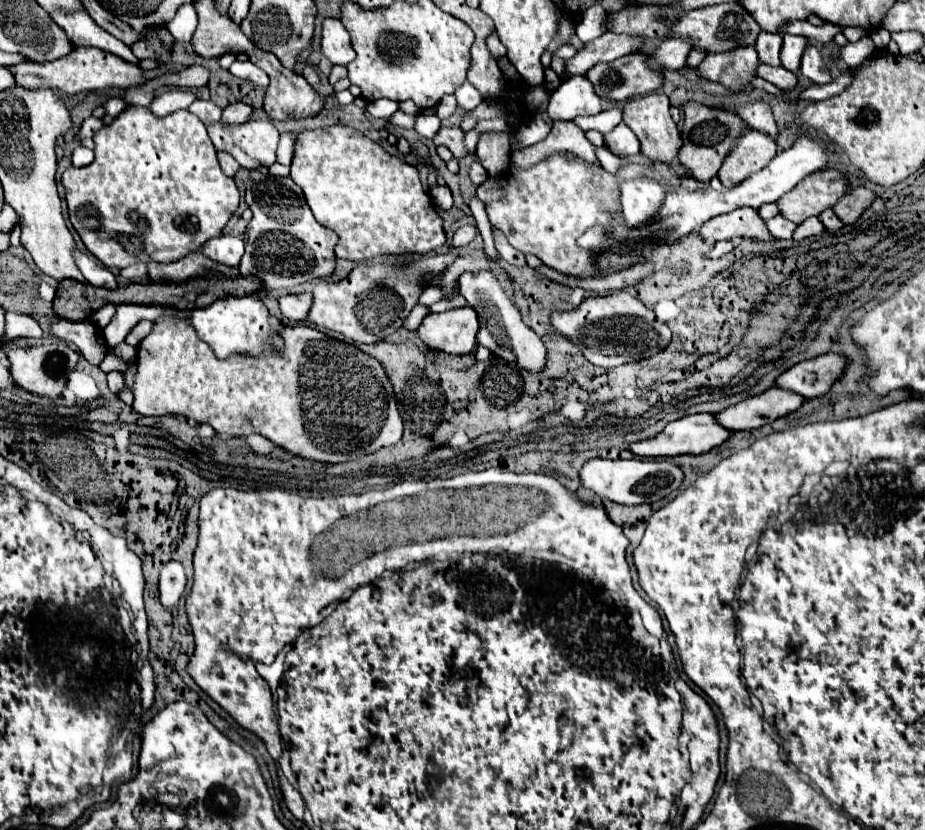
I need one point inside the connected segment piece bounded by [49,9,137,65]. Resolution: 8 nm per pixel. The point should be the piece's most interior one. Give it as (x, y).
(80, 28)

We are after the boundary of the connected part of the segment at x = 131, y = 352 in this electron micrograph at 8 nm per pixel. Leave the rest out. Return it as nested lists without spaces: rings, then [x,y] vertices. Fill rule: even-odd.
[[[125,341],[119,343],[115,347],[112,347],[122,359],[129,363],[136,356],[136,348],[128,345]]]

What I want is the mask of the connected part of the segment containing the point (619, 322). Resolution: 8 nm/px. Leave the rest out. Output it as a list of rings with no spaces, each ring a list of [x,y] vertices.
[[[625,291],[605,297],[589,297],[571,313],[553,313],[551,323],[559,333],[567,335],[575,345],[579,345],[587,361],[599,367],[617,367],[629,361],[653,357],[671,341],[669,327],[657,321],[651,309]]]

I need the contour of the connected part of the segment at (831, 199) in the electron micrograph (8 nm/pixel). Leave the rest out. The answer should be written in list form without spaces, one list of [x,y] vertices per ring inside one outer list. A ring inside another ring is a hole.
[[[823,169],[807,175],[787,195],[777,199],[777,207],[785,219],[799,225],[807,217],[819,215],[825,207],[833,207],[845,191],[849,191],[845,175],[837,169]]]

